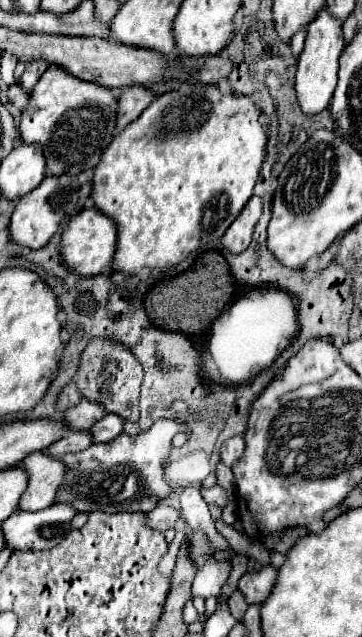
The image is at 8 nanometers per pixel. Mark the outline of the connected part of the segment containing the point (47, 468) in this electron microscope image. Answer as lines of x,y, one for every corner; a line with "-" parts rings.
37,451
21,461
21,467
27,469
29,485
21,495
19,509
23,511
41,511
55,503
55,493
61,485
65,465
59,459
47,457

